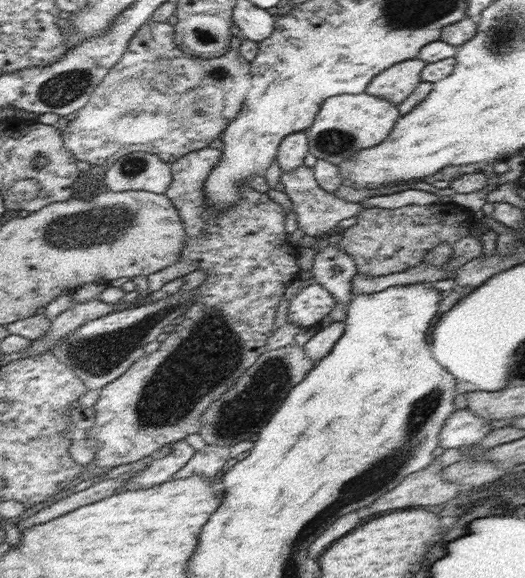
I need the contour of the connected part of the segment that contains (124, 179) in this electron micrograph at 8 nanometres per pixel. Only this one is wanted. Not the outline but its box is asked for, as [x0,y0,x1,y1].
[105,151,172,194]

